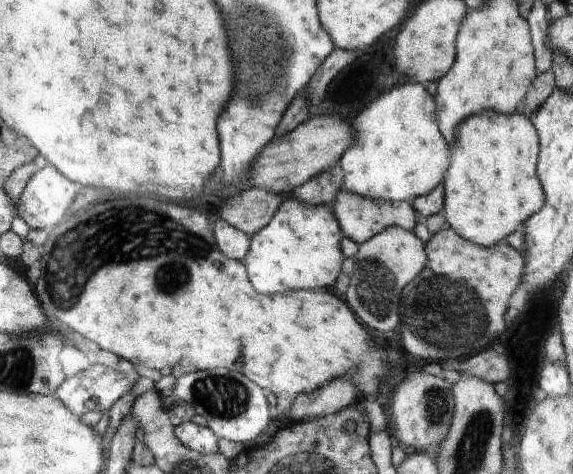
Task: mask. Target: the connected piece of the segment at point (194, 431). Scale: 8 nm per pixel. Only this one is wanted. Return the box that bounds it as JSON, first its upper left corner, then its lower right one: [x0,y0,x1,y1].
[173,421,219,455]

